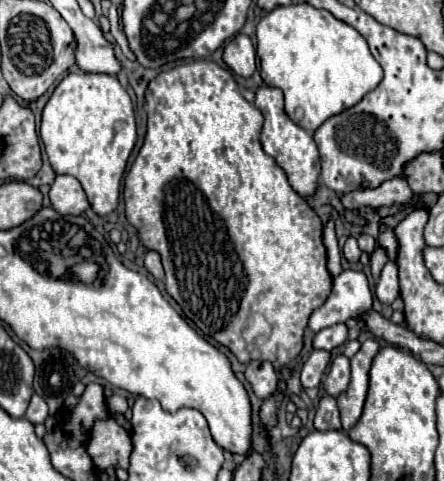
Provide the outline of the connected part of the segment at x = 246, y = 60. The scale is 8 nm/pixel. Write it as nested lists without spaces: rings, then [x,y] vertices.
[[[238,33],[228,41],[224,49],[224,63],[242,77],[250,77],[256,71],[256,49],[248,35]]]

